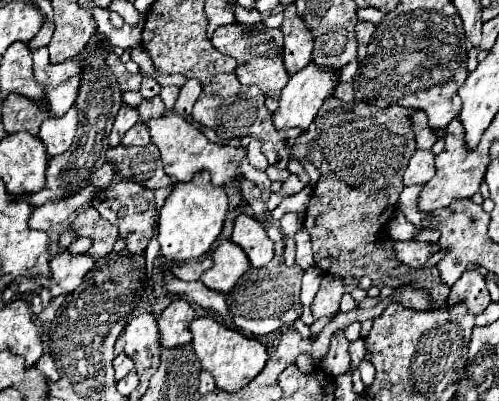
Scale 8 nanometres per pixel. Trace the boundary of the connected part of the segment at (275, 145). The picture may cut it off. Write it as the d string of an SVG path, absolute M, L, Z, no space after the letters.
M219 74L215 76L207 86L203 86L195 106L193 106L193 120L197 120L201 126L213 128L219 138L231 140L235 136L253 136L263 144L263 154L267 156L269 164L277 168L287 168L287 160L291 154L291 146L301 136L303 130L289 128L289 130L277 130L271 120L271 112L265 106L265 96L257 86L243 86L239 84L237 76L231 74Z

